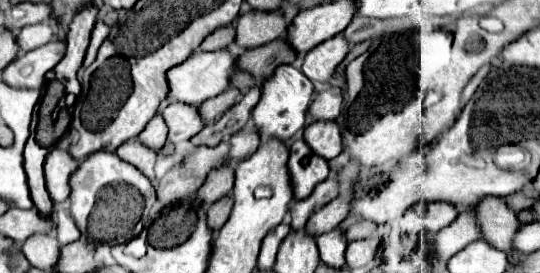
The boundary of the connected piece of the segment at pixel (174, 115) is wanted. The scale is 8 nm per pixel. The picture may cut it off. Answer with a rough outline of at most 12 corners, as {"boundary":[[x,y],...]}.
{"boundary":[[171,103],[161,111],[169,141],[197,135],[203,119],[197,107]]}

